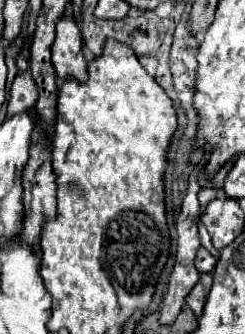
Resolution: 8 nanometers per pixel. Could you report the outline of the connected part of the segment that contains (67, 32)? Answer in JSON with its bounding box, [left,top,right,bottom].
[52,17,88,81]

